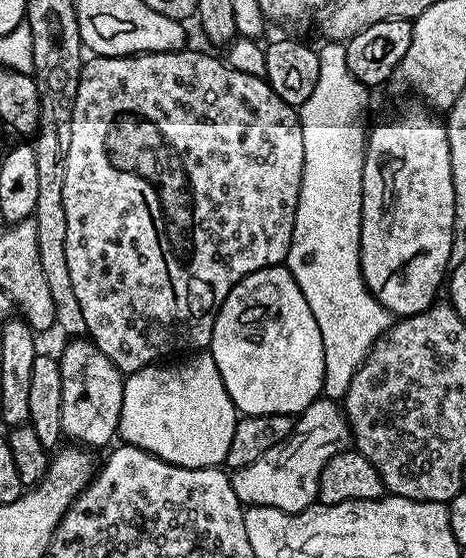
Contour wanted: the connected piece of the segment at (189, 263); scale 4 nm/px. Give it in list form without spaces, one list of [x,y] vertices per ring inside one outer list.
[[[170,50],[160,54],[127,54],[123,58],[101,58],[91,56],[84,61],[81,80],[77,84],[77,100],[73,104],[73,136],[69,143],[69,160],[65,164],[65,261],[69,263],[69,276],[73,280],[73,292],[77,296],[77,304],[81,304],[81,313],[85,316],[85,328],[90,341],[95,343],[117,369],[122,370],[124,375],[137,372],[141,368],[158,363],[166,354],[175,354],[178,350],[183,352],[203,352],[211,345],[213,336],[213,324],[215,314],[221,308],[225,296],[237,283],[245,276],[257,272],[266,266],[277,266],[286,263],[287,253],[291,247],[291,237],[293,236],[293,224],[295,223],[295,213],[297,212],[297,200],[301,192],[301,176],[303,175],[303,165],[305,164],[305,140],[301,140],[301,123],[296,107],[285,104],[277,92],[267,82],[266,77],[247,75],[245,72],[235,71],[221,57],[214,58],[211,54],[202,54],[199,50]]]

